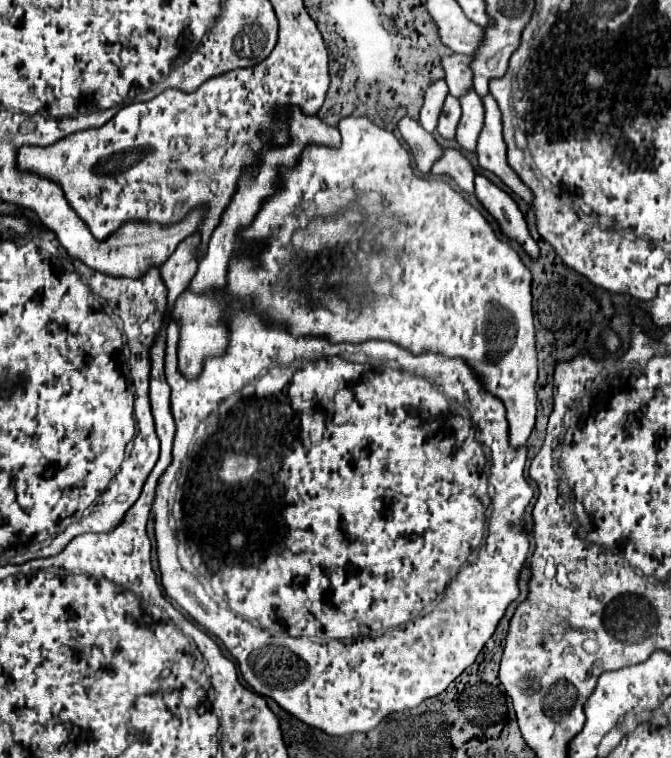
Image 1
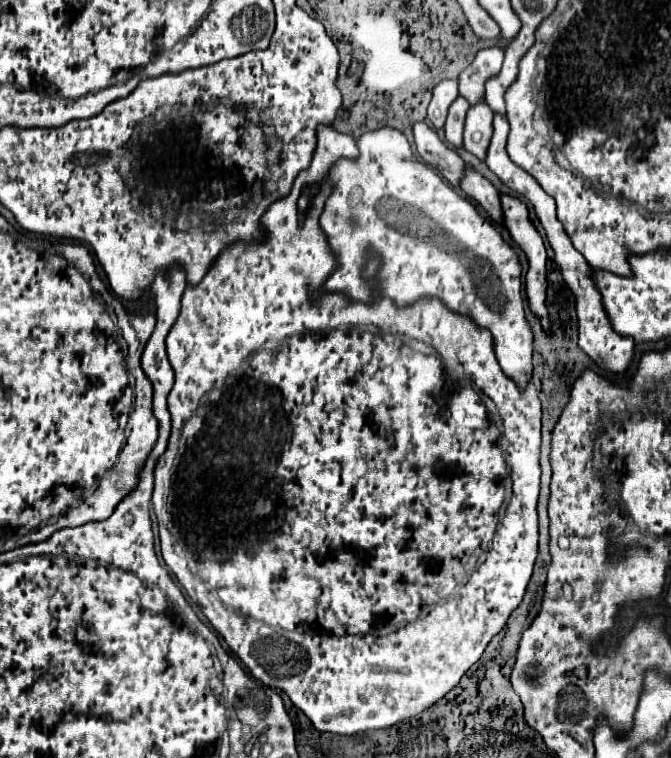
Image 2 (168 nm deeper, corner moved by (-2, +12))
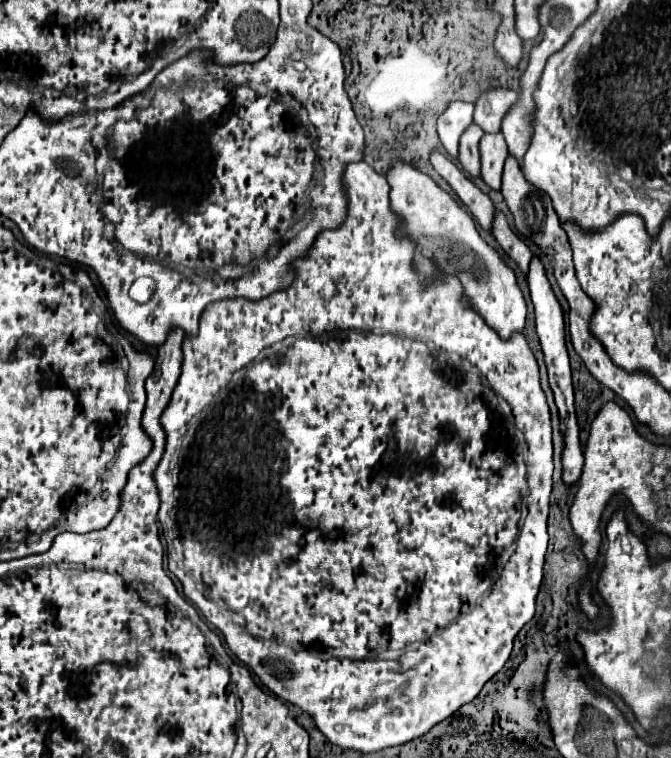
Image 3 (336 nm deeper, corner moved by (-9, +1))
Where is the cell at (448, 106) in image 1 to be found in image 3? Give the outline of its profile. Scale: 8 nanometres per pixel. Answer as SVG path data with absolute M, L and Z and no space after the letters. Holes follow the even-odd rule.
M472 123L472 127L468 127L468 131L464 131L464 135L460 137L460 151L458 151L458 161L464 167L466 173L470 175L480 175L480 153L478 153L478 141L484 135L484 131L480 131L480 127L476 127L476 123Z

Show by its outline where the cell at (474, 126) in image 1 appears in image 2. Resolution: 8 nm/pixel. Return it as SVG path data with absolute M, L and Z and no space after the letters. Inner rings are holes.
M481 102L477 108L469 108L465 120L465 150L469 150L479 160L485 160L487 148L493 136L493 112L491 108Z

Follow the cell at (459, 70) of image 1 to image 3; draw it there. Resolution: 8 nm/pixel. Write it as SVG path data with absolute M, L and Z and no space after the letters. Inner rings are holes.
M492 87L492 91L484 91L484 95L480 95L474 103L474 123L478 123L486 133L498 133L500 121L516 97L518 93L506 87Z

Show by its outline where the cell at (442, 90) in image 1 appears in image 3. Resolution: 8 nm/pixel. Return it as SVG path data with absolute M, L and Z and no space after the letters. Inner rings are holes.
M466 101L448 103L446 111L438 117L438 135L450 157L458 155L458 139L464 129L472 123L474 105Z

